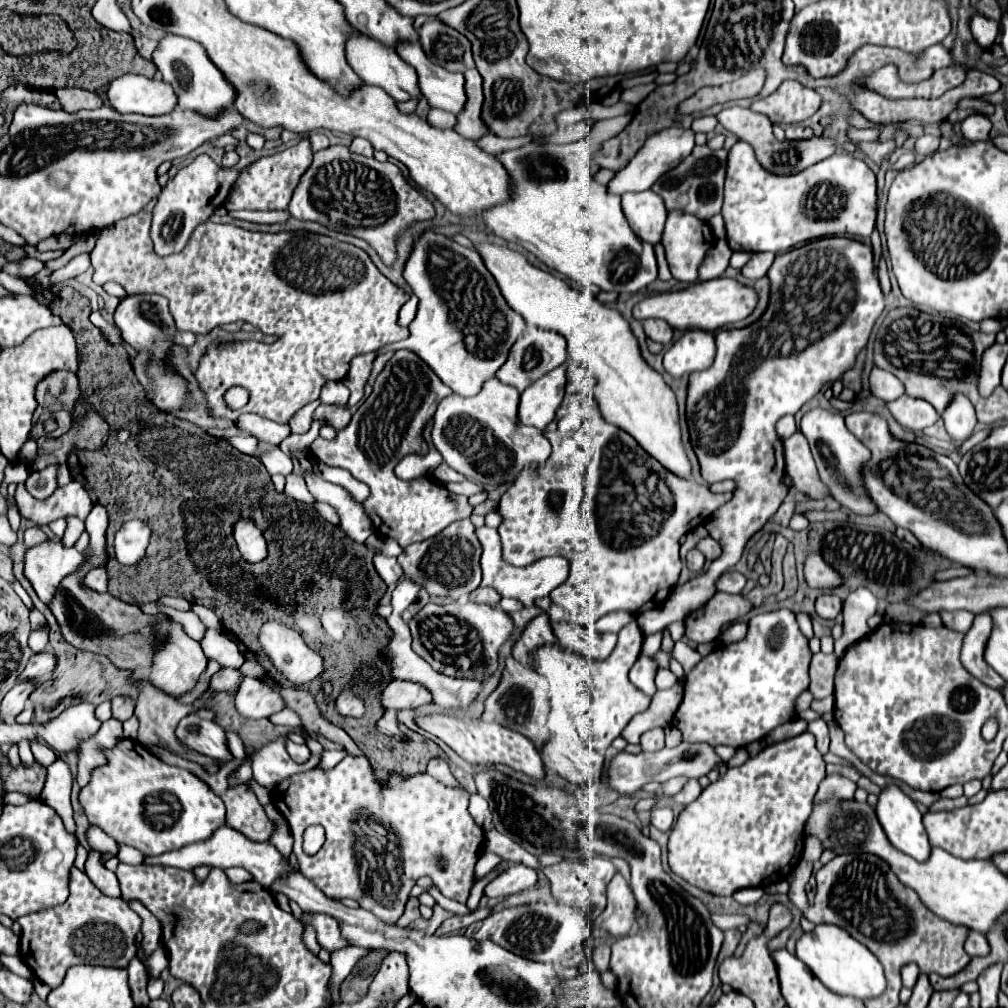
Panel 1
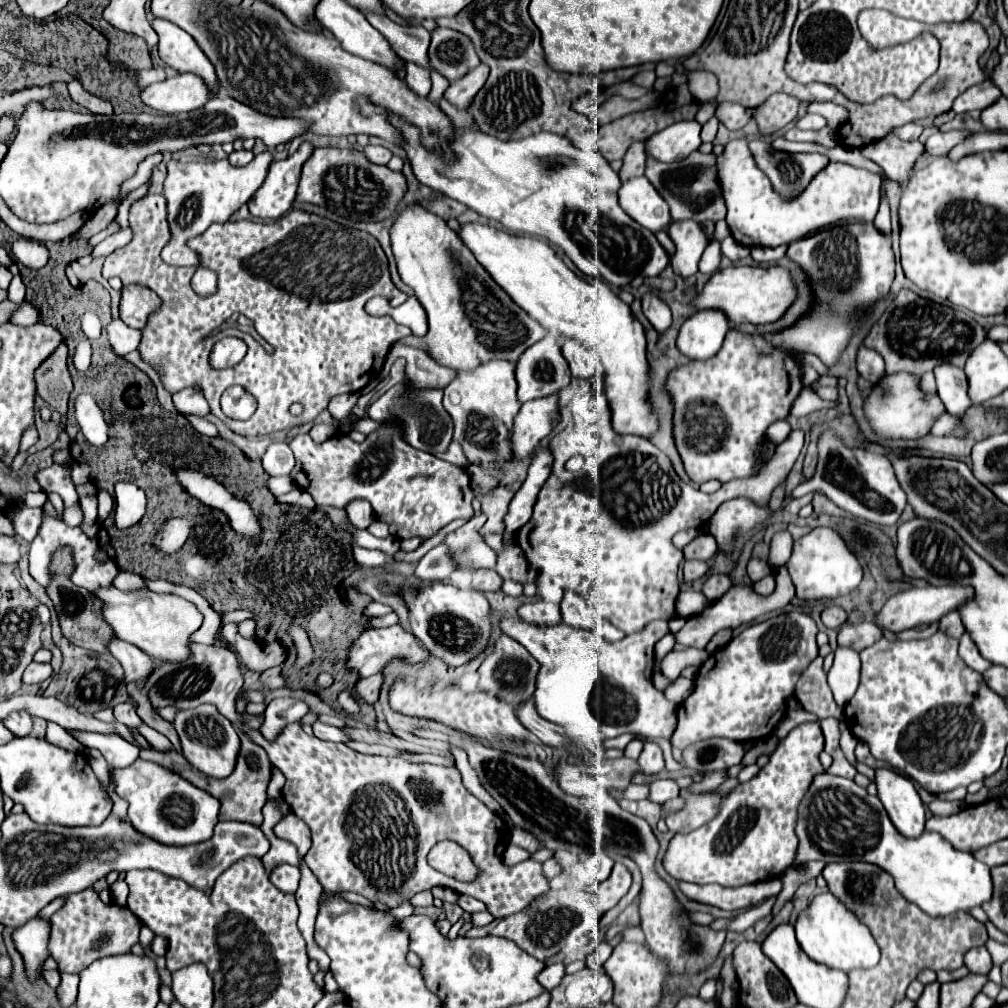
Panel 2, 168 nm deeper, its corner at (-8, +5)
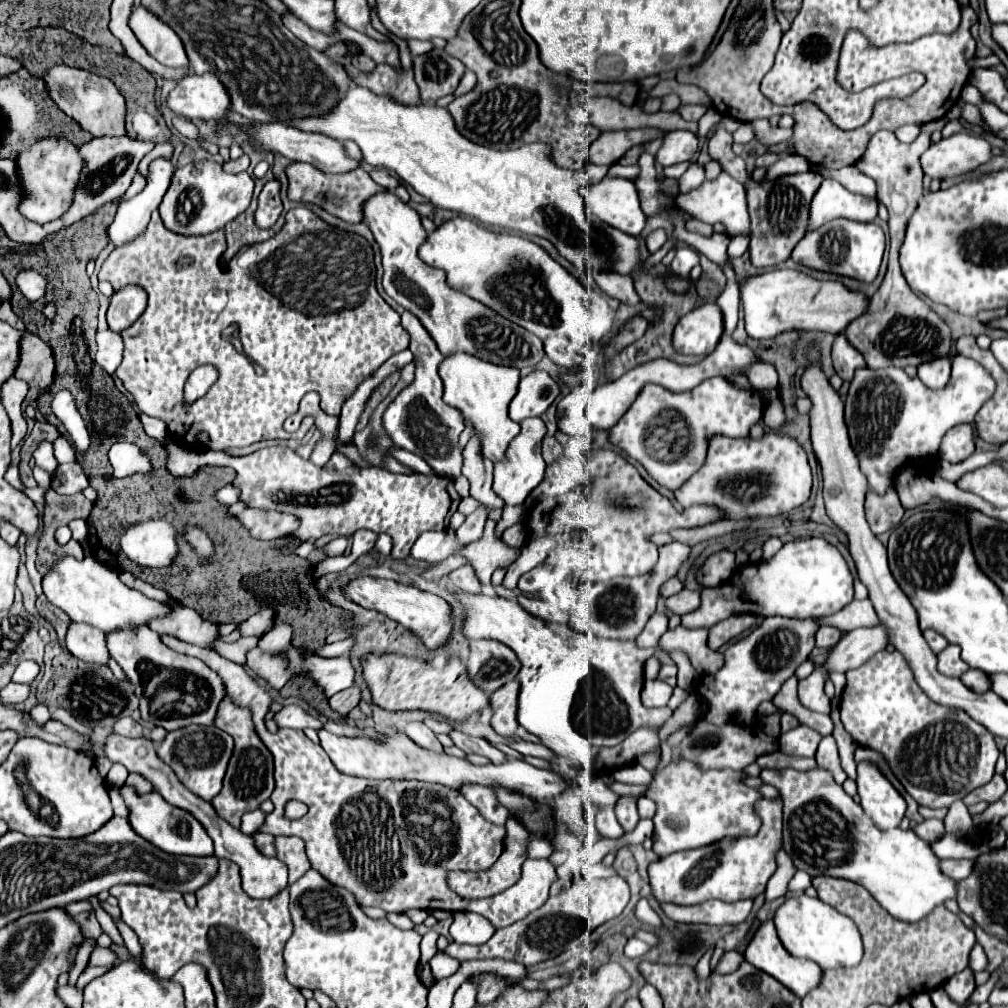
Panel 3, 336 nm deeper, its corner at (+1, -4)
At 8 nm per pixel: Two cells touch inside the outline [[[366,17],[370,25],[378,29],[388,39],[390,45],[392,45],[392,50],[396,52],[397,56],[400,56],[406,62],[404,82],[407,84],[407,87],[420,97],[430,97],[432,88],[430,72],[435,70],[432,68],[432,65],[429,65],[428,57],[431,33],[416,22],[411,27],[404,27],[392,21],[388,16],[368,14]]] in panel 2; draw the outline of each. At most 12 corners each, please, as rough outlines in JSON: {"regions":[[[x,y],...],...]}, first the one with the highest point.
{"regions":[[[366,15],[405,62],[429,65],[431,33],[414,22]],[[406,62],[404,82],[420,97],[430,97],[428,69]]]}

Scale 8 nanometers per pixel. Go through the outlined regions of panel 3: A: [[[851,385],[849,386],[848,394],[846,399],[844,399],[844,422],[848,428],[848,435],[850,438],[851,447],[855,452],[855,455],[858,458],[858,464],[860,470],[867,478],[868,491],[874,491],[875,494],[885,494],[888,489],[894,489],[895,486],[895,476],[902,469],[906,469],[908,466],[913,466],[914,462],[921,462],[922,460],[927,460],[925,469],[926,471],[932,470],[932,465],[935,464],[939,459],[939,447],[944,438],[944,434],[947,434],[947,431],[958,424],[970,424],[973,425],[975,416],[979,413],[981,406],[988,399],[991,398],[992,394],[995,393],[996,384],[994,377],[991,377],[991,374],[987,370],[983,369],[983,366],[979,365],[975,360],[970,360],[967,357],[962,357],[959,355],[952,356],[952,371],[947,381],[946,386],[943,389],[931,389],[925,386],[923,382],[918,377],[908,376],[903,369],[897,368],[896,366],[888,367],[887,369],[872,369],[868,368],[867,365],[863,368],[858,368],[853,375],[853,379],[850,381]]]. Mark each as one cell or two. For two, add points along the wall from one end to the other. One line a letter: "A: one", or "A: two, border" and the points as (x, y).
A: one

